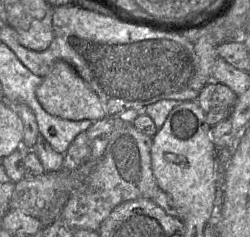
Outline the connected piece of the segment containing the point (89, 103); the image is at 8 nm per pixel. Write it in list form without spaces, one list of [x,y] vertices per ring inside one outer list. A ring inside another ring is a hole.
[[[62,60],[57,61],[51,71],[43,77],[36,90],[36,97],[47,113],[67,120],[95,122],[107,116],[97,93],[70,64]]]

